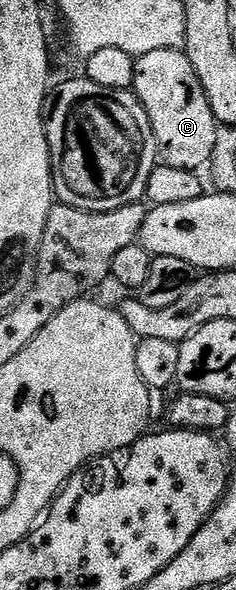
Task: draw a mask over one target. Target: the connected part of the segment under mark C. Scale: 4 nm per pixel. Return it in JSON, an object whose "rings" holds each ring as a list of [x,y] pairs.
{"rings":[[[183,49],[149,51],[135,63],[133,92],[149,115],[157,157],[169,167],[199,171],[210,162],[220,126],[209,107],[209,99]]]}

